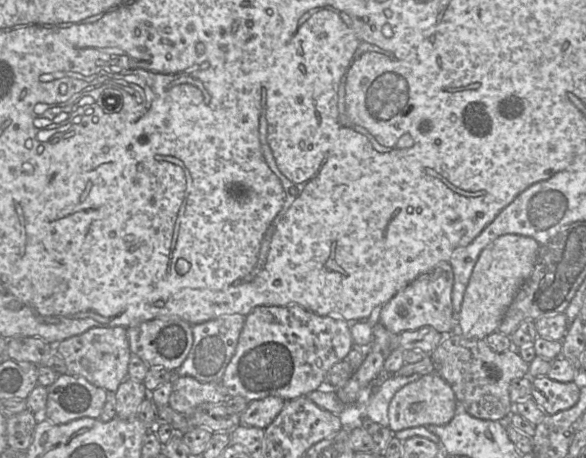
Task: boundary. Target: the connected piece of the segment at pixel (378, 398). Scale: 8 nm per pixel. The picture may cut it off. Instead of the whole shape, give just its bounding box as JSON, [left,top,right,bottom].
[355,374,422,427]

